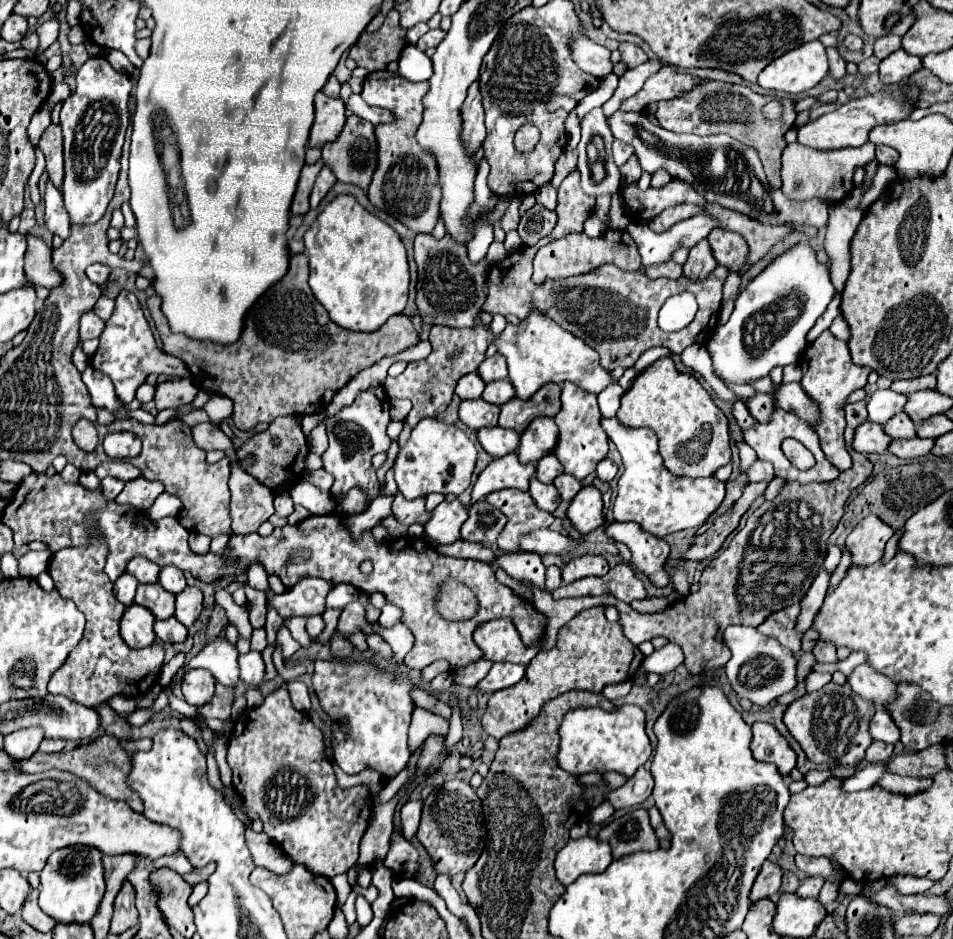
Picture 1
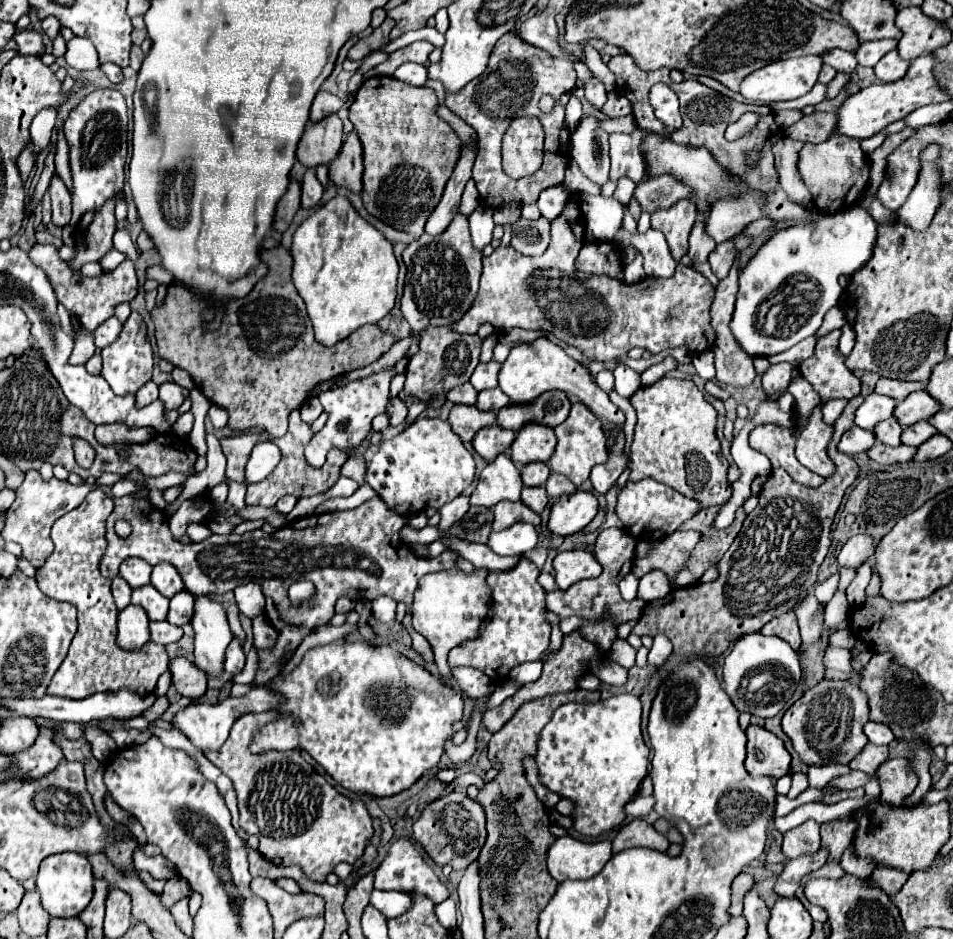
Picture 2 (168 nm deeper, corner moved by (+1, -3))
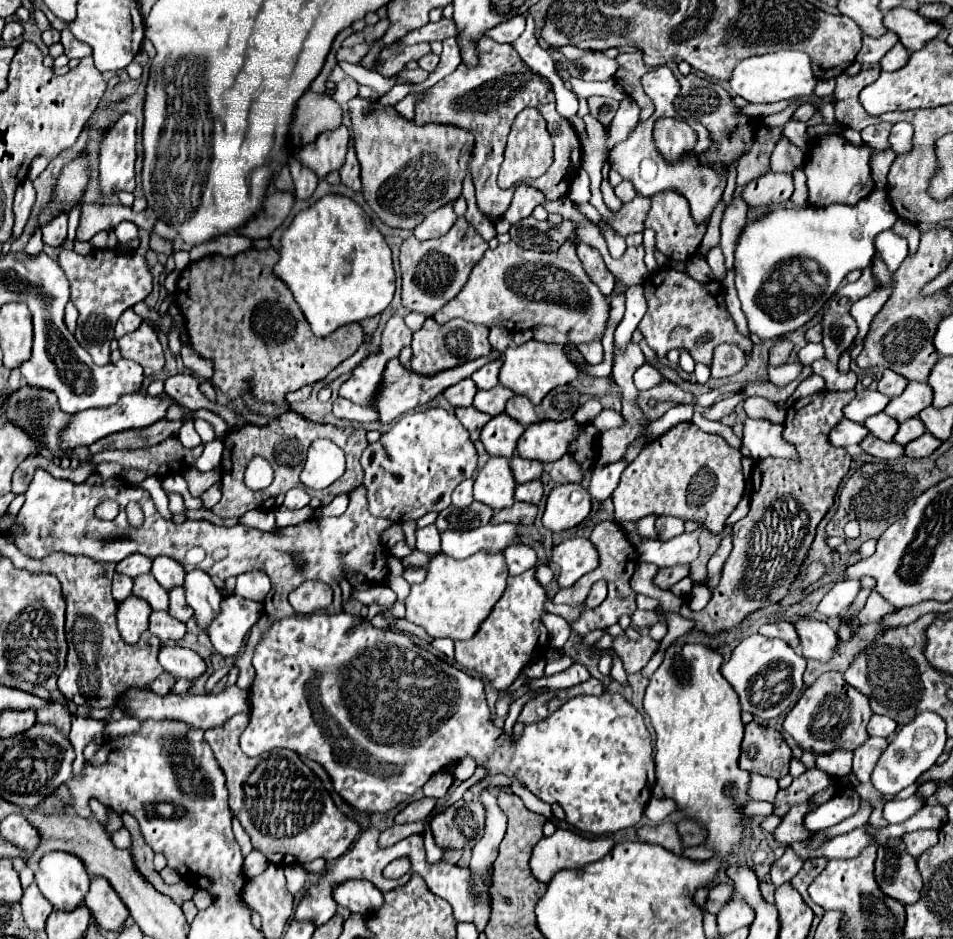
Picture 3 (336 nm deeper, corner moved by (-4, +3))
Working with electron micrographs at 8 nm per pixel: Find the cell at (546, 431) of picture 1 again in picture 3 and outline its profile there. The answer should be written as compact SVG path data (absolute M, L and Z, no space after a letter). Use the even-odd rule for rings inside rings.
M540 421L528 425L522 437L518 439L518 455L524 459L536 459L550 463L560 459L566 453L568 443L576 437L576 421Z

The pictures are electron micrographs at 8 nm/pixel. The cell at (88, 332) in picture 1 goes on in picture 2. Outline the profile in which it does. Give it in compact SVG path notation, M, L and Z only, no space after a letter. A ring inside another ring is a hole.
M117 317L107 319L107 323L97 327L97 331L95 331L95 345L99 349L105 349L107 345L111 345L119 337L121 329L123 329L123 323Z

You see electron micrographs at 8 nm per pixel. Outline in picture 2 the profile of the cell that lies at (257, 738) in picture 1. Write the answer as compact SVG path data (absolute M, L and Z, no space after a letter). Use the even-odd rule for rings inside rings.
M275 711L239 717L233 723L229 739L221 745L221 749L217 751L209 749L203 751L203 755L233 781L239 803L239 825L245 833L259 837L259 853L275 865L299 865L311 881L323 883L337 863L341 861L355 863L355 859L363 855L369 839L373 837L373 823L363 801L351 801L341 793L337 793L301 757L301 751L285 751L285 753L269 751L261 755L251 755L247 751L247 745L251 743L251 735L255 735L255 731L259 731L259 727L263 723L269 723L271 719L275 719Z

